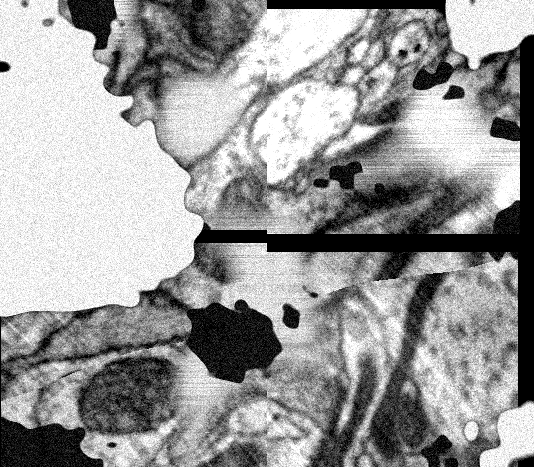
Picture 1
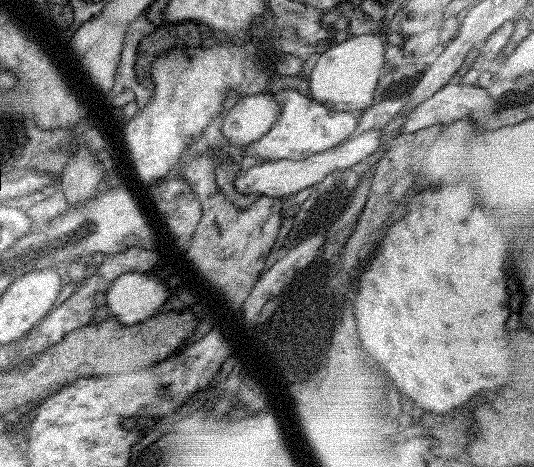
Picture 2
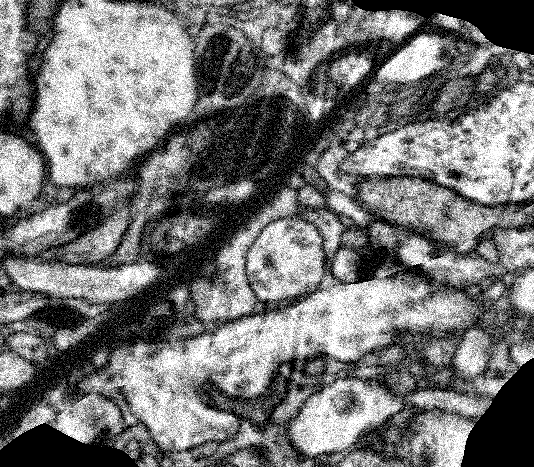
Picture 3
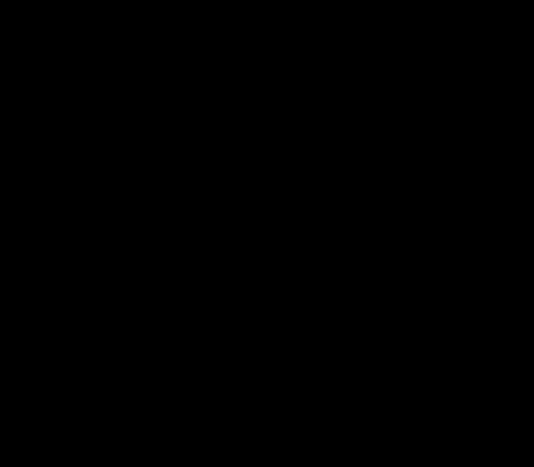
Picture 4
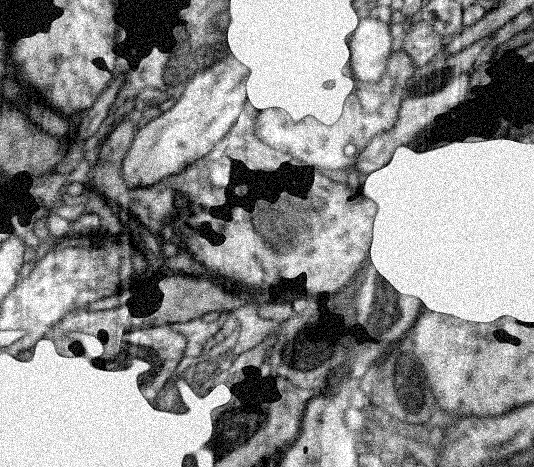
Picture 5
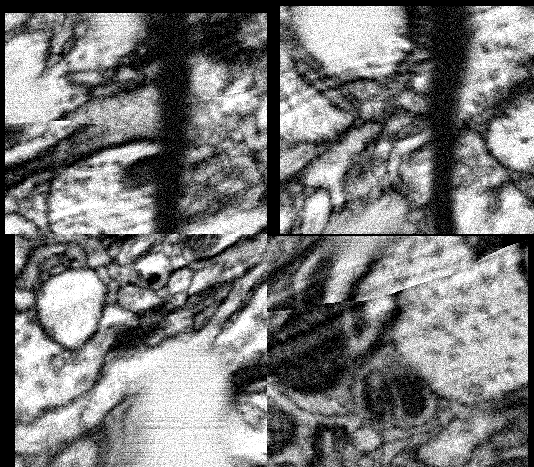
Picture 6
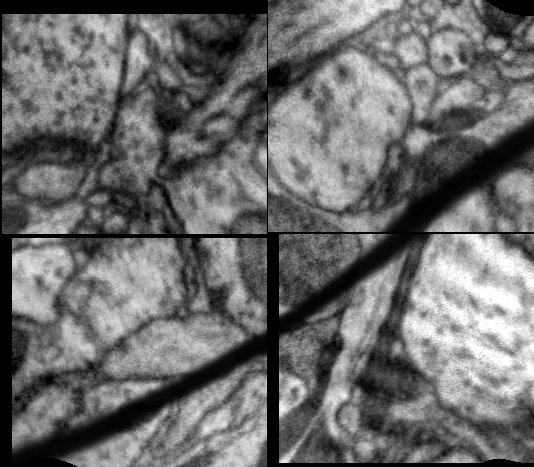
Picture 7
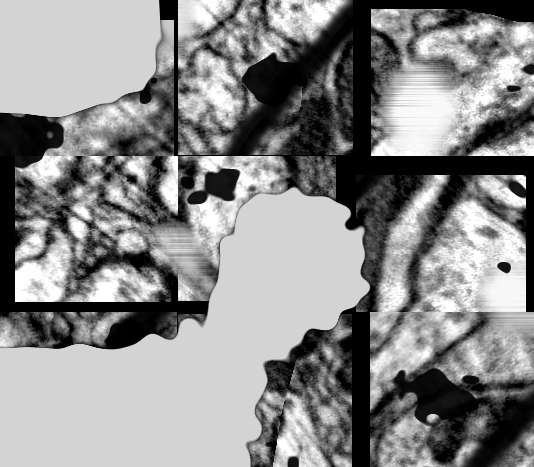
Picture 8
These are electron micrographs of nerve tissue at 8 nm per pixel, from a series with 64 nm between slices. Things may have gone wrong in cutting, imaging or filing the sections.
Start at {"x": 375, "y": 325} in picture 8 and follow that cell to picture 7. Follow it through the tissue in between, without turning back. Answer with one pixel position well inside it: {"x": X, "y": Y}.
{"x": 27, "y": 282}

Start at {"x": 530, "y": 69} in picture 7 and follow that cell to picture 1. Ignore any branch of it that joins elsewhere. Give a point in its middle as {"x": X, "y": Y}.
{"x": 454, "y": 58}

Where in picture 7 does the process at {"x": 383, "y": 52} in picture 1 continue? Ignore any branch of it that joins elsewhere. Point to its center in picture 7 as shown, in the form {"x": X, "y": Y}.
{"x": 415, "y": 49}

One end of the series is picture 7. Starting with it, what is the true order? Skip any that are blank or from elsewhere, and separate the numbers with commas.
7, 1, 5, 8, 6, 3, 2

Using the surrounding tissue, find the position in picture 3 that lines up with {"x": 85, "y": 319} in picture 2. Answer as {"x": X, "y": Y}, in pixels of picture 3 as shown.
{"x": 508, "y": 234}

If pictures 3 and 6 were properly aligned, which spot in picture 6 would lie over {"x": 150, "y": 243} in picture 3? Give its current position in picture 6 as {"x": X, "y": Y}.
{"x": 87, "y": 451}

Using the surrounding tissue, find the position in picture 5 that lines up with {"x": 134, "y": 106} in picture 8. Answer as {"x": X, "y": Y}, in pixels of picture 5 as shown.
{"x": 510, "y": 424}

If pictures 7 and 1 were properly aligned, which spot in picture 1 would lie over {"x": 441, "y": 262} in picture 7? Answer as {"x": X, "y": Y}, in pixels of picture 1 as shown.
{"x": 459, "y": 299}

